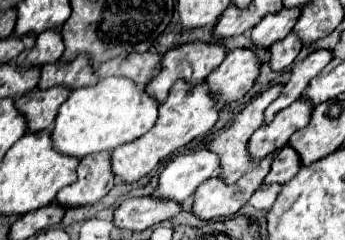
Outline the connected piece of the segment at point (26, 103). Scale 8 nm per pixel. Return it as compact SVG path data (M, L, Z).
M56 85L46 91L36 89L30 95L22 95L20 99L16 99L16 107L28 121L28 131L36 133L40 129L48 129L58 115L58 107L68 99L68 95L68 87Z

